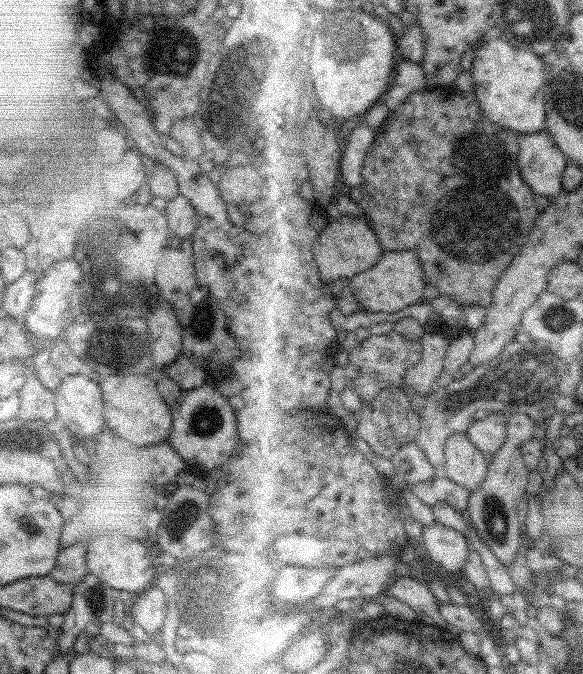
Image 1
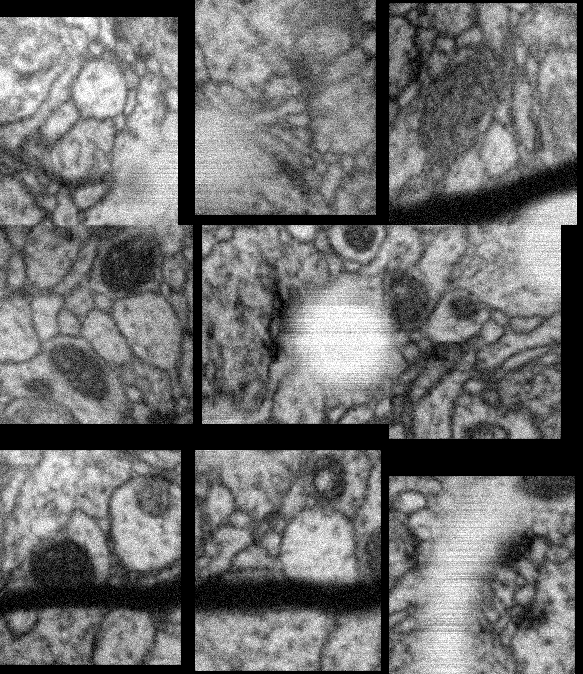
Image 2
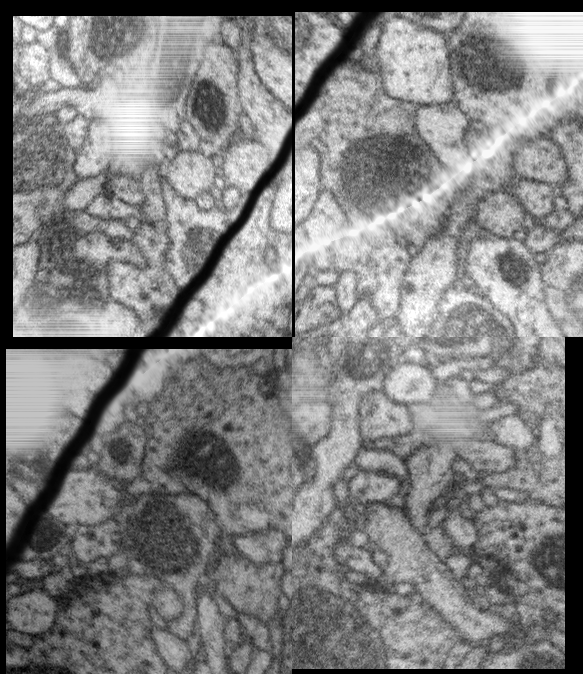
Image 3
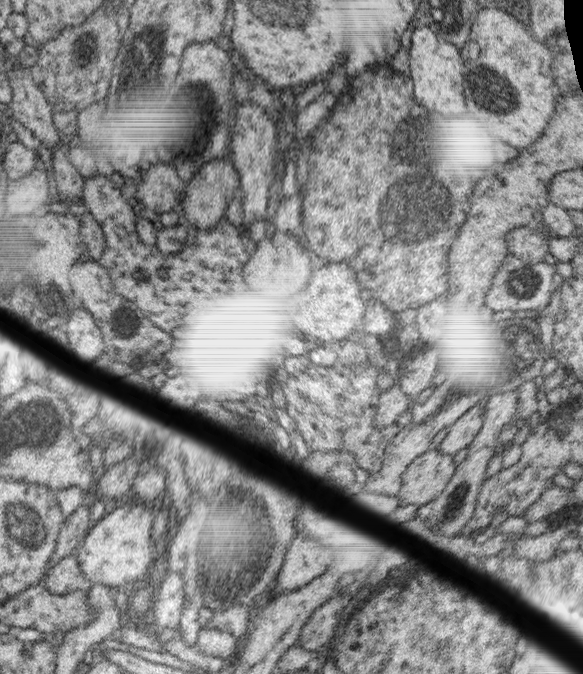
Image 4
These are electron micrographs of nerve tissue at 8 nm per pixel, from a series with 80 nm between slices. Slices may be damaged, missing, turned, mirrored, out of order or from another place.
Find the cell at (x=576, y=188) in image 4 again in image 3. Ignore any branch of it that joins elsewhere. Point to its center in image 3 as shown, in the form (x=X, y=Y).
(x=544, y=162)

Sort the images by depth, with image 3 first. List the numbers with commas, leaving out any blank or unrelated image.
3, 1, 4, 2

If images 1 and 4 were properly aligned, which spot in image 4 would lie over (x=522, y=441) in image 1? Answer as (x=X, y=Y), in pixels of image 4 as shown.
(x=496, y=424)

